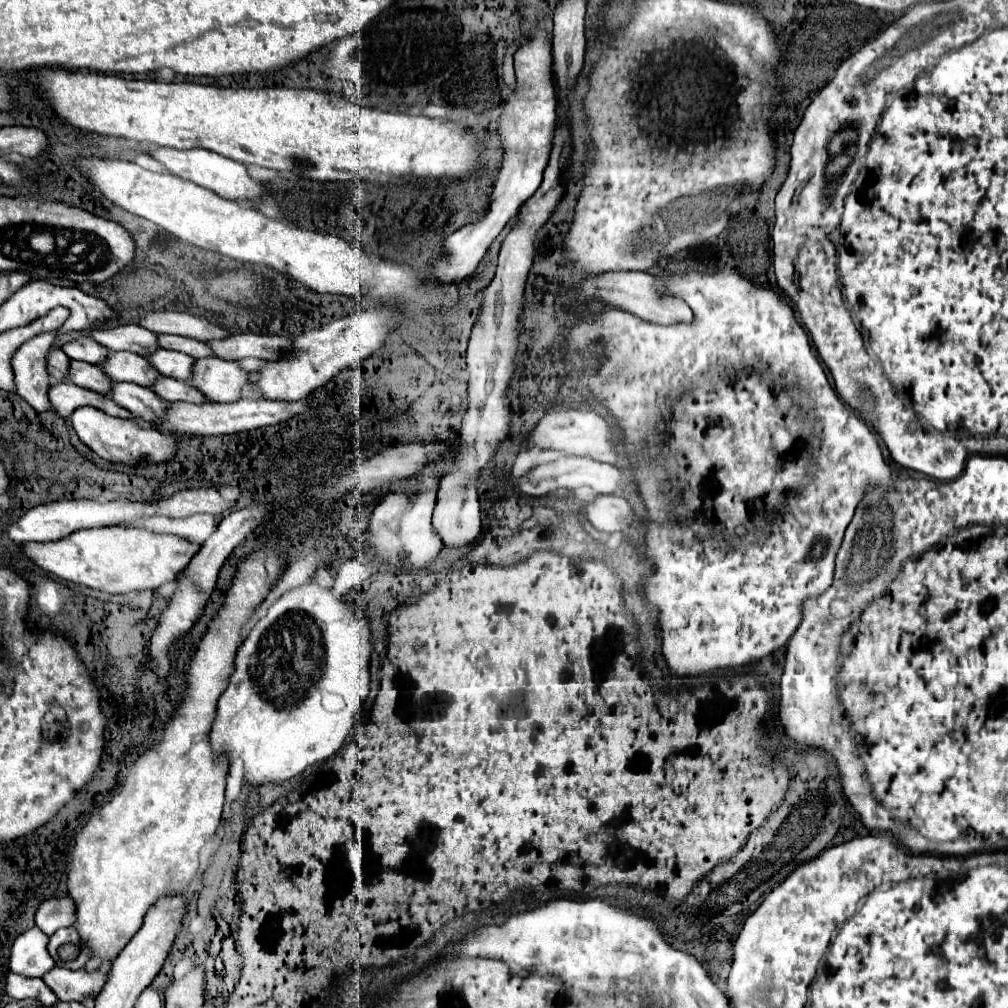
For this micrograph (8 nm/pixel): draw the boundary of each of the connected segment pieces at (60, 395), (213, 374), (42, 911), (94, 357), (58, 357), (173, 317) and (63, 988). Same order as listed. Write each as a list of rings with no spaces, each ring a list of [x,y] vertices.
[[[61,382],[61,384],[51,386],[47,396],[49,396],[49,402],[51,402],[51,410],[61,418],[71,416],[73,410],[77,410],[81,406],[93,406],[93,408],[99,408],[105,414],[117,416],[117,418],[131,418],[133,416],[131,412],[117,406],[107,396],[103,396],[99,392],[91,392],[87,388],[79,388],[71,382]]]
[[[211,356],[195,360],[187,382],[213,402],[233,402],[241,396],[241,388],[247,380],[249,374],[241,370],[237,362]]]
[[[71,898],[45,900],[35,914],[35,924],[47,936],[55,934],[59,928],[73,926],[73,922],[75,922],[75,906],[71,904]]]
[[[83,336],[79,340],[71,340],[71,342],[63,344],[61,350],[71,360],[83,360],[83,362],[89,362],[89,364],[101,364],[107,358],[107,354],[109,354],[91,336]]]
[[[51,348],[47,356],[47,372],[57,380],[65,380],[67,366],[69,366],[69,358],[59,348]]]
[[[155,310],[147,312],[139,318],[139,326],[155,332],[155,334],[179,334],[187,338],[195,338],[199,342],[217,340],[227,336],[227,332],[203,318],[197,318],[187,312],[171,312],[171,310]]]
[[[55,966],[51,972],[47,972],[43,976],[43,982],[55,992],[55,996],[61,1002],[81,1002],[85,998],[95,998],[103,984],[105,984],[107,976],[101,970],[67,970],[67,968],[59,968]]]

